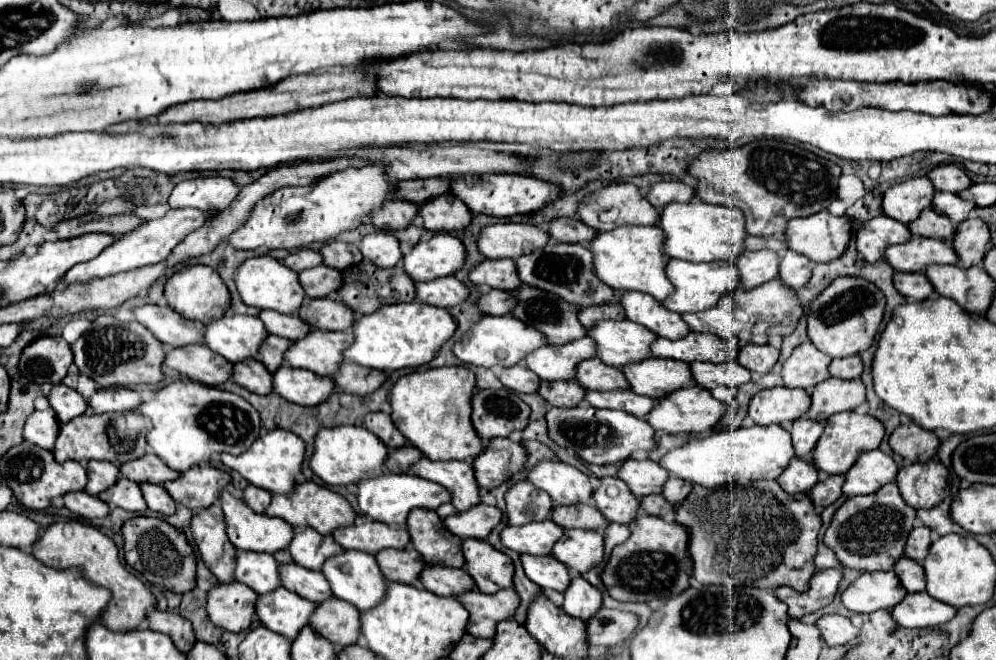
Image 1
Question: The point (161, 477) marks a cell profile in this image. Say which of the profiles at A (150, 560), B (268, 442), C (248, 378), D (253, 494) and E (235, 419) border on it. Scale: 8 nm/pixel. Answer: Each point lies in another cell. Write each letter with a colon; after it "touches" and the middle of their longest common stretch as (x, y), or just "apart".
A: apart
B: apart
C: apart
D: apart
E: touches (163, 460)

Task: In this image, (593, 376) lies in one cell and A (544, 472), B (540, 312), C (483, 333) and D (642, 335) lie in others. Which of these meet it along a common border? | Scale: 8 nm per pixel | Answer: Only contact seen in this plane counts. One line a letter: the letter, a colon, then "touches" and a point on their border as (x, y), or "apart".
A: apart
B: apart
C: apart
D: touches (606, 363)

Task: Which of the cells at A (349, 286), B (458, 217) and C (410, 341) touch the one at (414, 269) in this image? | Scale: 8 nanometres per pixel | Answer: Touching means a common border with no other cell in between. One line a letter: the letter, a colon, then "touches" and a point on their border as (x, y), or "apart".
A: touches (407, 273)
B: touches (444, 231)
C: apart

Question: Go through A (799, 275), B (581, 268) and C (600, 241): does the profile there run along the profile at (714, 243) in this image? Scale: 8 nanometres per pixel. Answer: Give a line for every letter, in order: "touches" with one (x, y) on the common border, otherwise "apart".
A: apart
B: apart
C: touches (663, 240)

